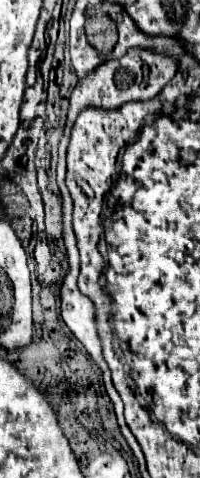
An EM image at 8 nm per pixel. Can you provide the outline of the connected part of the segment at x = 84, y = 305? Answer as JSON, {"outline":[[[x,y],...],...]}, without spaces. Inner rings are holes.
{"outline":[[[68,258],[68,264],[70,264],[70,268],[68,268],[68,272],[66,272],[66,276],[64,276],[64,282],[62,282],[62,288],[60,288],[60,302],[62,302],[62,306],[60,306],[60,314],[62,314],[62,320],[66,322],[66,326],[70,328],[70,332],[84,344],[84,348],[86,348],[86,352],[92,356],[92,360],[98,364],[98,368],[102,370],[102,376],[104,376],[104,388],[106,388],[106,394],[110,396],[110,400],[112,400],[112,404],[114,404],[114,410],[116,410],[116,416],[118,416],[118,426],[120,426],[120,432],[124,434],[124,438],[128,444],[128,438],[132,436],[132,432],[128,430],[128,426],[126,426],[126,422],[124,422],[124,414],[122,414],[122,400],[120,400],[120,394],[116,392],[116,388],[114,388],[114,384],[112,384],[112,378],[110,378],[110,370],[108,370],[108,366],[106,366],[106,362],[104,362],[104,358],[102,358],[102,346],[100,346],[100,338],[98,338],[98,332],[96,332],[96,316],[94,316],[94,304],[82,294],[82,292],[78,292],[78,288],[76,288],[76,280],[78,280],[78,268],[80,268],[80,260],[78,258]]]}

